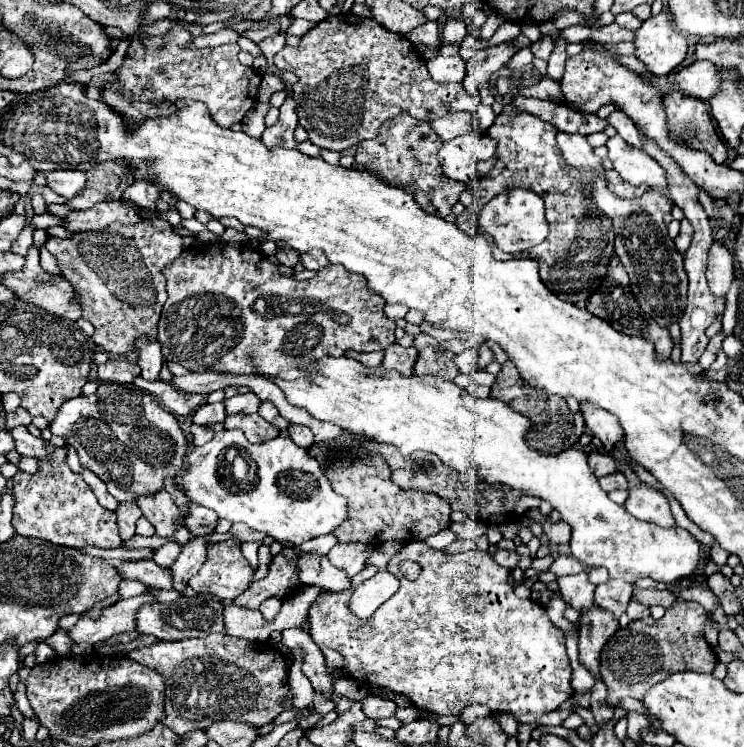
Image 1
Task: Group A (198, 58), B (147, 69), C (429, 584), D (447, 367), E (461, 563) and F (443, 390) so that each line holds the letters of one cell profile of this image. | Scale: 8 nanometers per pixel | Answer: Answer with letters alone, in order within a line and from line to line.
A B
C E
D
F

